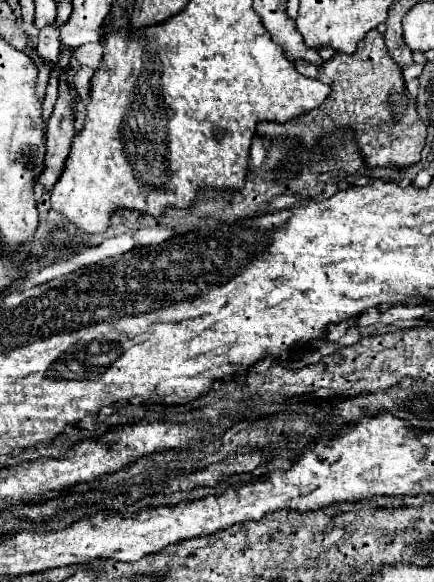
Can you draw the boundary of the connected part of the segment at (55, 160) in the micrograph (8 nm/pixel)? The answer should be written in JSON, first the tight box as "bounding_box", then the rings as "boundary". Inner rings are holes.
{"bounding_box":[36,75,76,191],"boundary":[[[66,75],[60,77],[60,87],[58,87],[58,101],[54,105],[52,117],[48,119],[46,127],[46,157],[44,157],[44,171],[36,177],[36,183],[44,189],[50,191],[52,185],[60,179],[60,173],[64,171],[64,161],[70,153],[70,143],[72,137],[76,135],[76,119],[72,117],[72,95],[68,93],[66,85]]]}

